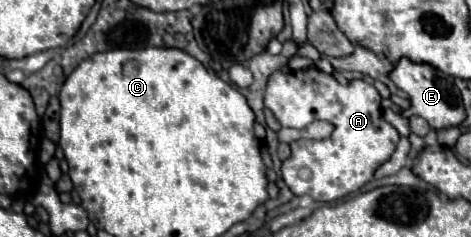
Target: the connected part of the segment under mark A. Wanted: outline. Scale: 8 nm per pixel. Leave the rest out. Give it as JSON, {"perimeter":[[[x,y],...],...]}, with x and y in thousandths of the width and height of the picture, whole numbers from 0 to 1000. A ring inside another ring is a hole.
{"perimeter":[[[669,287],[609,312],[588,304],[571,329],[563,447],[597,532],[643,549],[669,506],[690,506],[711,532],[707,565],[690,591],[635,591],[618,608],[618,658],[601,684],[597,743],[626,827],[656,819],[669,844],[703,852],[758,810],[792,751],[796,709],[826,675],[847,599],[843,549],[809,498],[805,430],[809,405],[783,346],[749,338],[741,363],[724,363],[707,321]],[[643,709],[660,726],[660,751],[639,751]]]}

